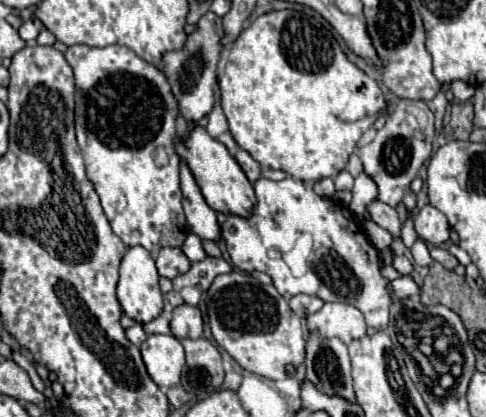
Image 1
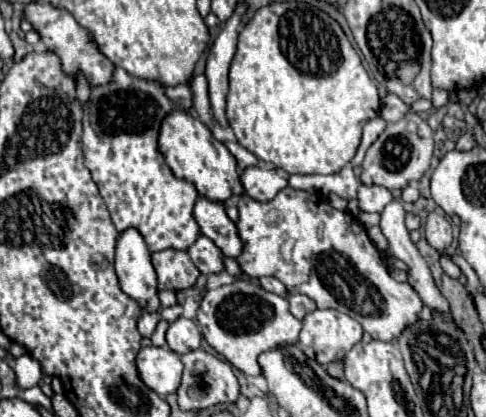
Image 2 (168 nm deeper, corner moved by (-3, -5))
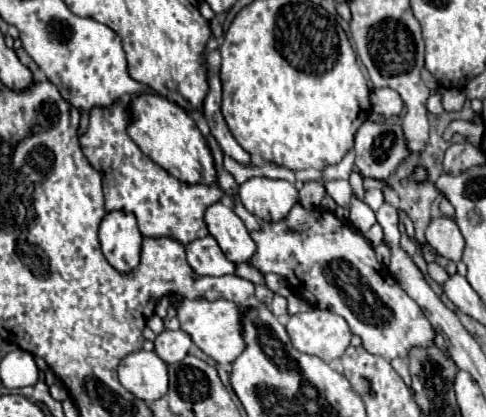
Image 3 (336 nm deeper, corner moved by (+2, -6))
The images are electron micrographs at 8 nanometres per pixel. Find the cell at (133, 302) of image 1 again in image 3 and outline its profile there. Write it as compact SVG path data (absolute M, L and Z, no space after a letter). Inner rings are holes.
M112 211L100 223L100 243L106 261L120 273L132 273L140 263L142 235L134 215Z

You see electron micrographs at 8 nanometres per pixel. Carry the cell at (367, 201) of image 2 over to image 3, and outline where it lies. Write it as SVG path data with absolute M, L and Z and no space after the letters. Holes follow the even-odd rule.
M368 189L368 191L366 191L364 201L366 201L366 205L368 205L370 209L378 211L378 207L384 203L384 195L382 195L382 191L380 191L380 189Z

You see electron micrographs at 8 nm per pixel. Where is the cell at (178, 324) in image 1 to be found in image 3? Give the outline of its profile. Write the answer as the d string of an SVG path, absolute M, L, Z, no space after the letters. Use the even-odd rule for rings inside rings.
M164 329L154 341L154 351L162 361L176 363L176 361L182 361L188 355L190 345L192 345L192 339L186 331Z

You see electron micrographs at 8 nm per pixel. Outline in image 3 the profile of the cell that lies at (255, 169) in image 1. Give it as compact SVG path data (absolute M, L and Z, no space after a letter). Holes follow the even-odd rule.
M252 177L238 189L244 207L260 219L282 219L296 203L298 189L282 179Z

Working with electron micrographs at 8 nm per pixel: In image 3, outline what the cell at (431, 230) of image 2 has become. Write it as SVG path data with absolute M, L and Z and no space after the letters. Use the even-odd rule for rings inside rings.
M440 217L432 219L430 225L426 227L426 241L428 245L442 257L460 261L462 249L464 249L464 239L460 235L458 225L450 217Z

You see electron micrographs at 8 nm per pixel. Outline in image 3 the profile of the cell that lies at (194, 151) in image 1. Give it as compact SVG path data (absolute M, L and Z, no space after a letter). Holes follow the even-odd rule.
M138 95L130 103L130 111L134 111L134 123L130 123L128 135L134 143L148 155L154 163L174 175L178 181L188 185L212 185L218 179L218 171L214 165L212 151L196 127L194 119L176 103L168 101L162 95Z

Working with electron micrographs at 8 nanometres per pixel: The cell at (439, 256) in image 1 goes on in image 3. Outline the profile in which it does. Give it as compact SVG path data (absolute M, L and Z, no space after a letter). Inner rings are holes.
M430 263L430 265L428 265L428 273L430 273L430 277L432 277L436 283L440 283L440 285L450 279L450 275L448 275L438 263Z

